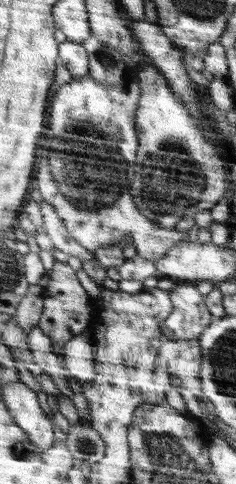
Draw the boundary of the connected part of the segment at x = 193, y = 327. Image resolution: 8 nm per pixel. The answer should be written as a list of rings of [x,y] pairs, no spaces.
[[[177,280],[169,292],[175,310],[165,319],[168,333],[173,339],[197,340],[212,322],[212,314],[196,289],[196,282]]]

